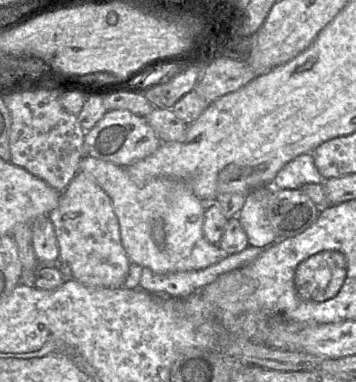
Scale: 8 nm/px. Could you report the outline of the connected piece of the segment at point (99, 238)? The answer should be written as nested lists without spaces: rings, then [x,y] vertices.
[[[78,171],[61,192],[59,204],[49,218],[54,225],[59,247],[57,261],[69,266],[70,279],[92,288],[123,286],[131,261],[122,245],[119,220],[112,200],[97,181]]]

